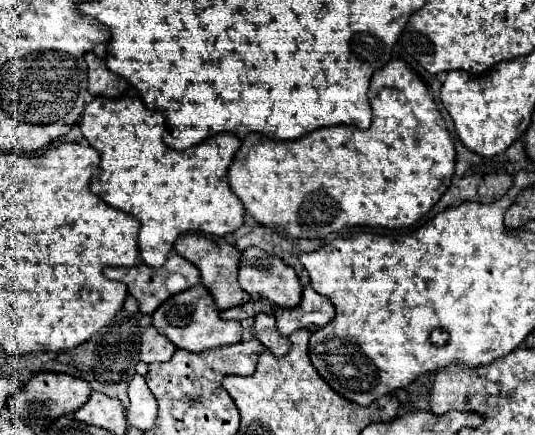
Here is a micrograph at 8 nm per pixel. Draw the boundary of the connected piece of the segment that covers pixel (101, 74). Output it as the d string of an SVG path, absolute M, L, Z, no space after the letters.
M93 52L85 54L85 62L89 68L89 92L93 96L111 96L119 98L127 92L127 80L105 66L105 60L95 56Z

